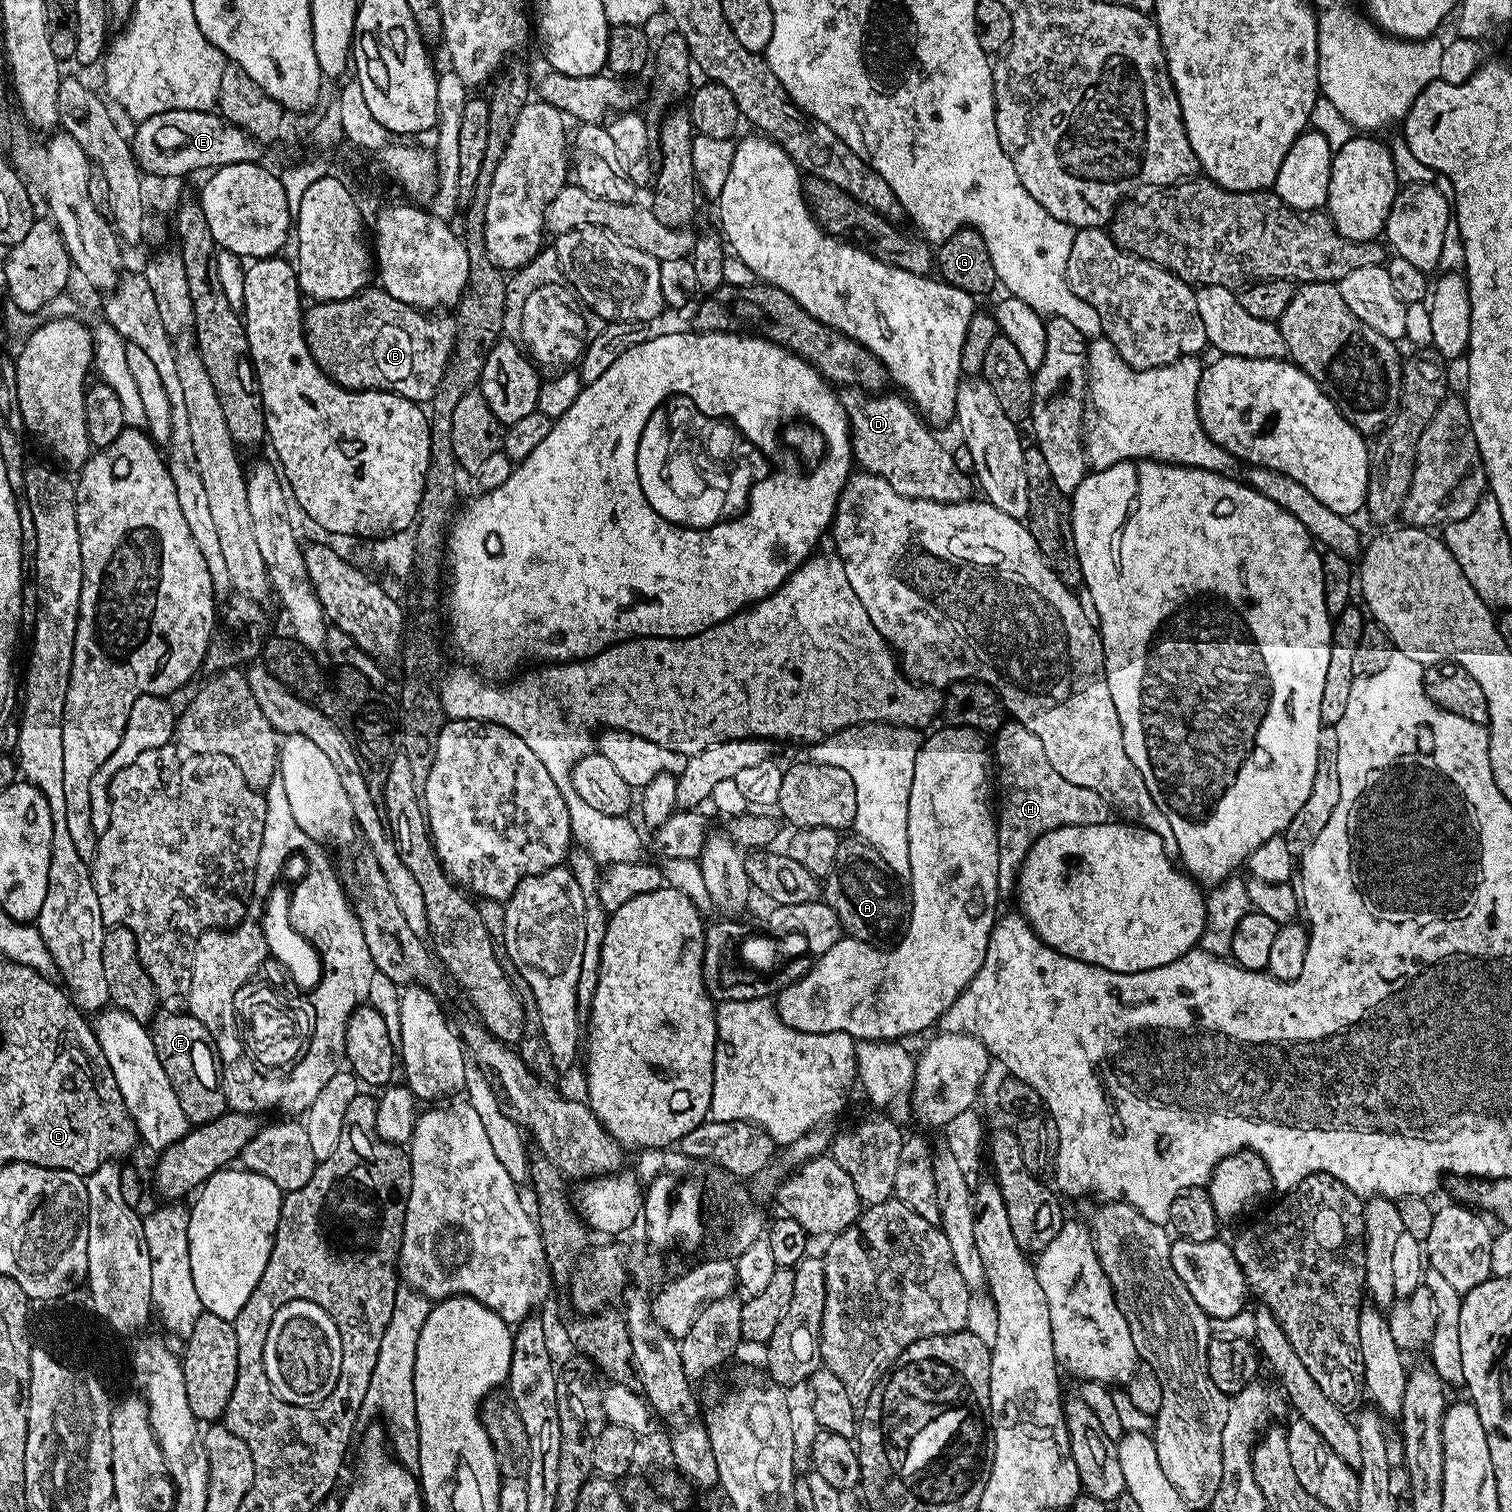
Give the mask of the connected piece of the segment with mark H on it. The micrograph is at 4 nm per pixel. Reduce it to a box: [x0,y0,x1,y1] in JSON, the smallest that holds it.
[990,719,1110,898]

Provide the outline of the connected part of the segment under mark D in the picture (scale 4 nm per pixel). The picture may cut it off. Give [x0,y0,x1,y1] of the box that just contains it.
[839,388,974,504]

